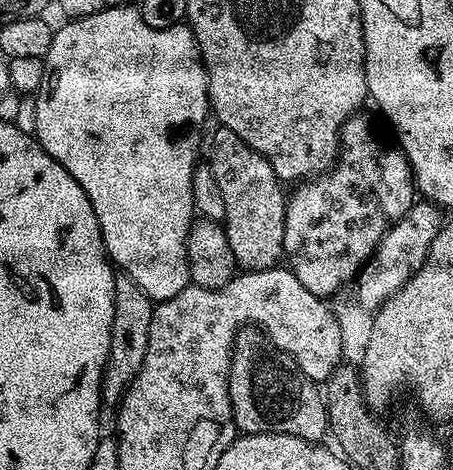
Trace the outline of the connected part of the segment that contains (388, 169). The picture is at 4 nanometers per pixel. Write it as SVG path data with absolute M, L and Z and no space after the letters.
M363 115L350 116L340 130L339 155L329 171L296 183L287 196L286 267L305 290L324 298L331 298L358 277L387 229L417 200L415 177L405 154Z

